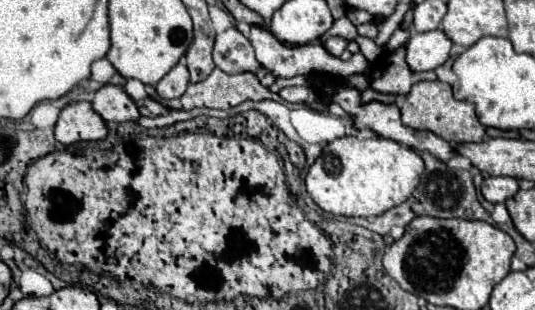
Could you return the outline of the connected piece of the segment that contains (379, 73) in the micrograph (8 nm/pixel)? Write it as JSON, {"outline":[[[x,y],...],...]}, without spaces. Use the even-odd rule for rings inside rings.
{"outline":[[[405,46],[381,56],[371,72],[371,88],[383,94],[407,94],[421,80],[435,80],[435,72],[411,72],[405,62]]]}

